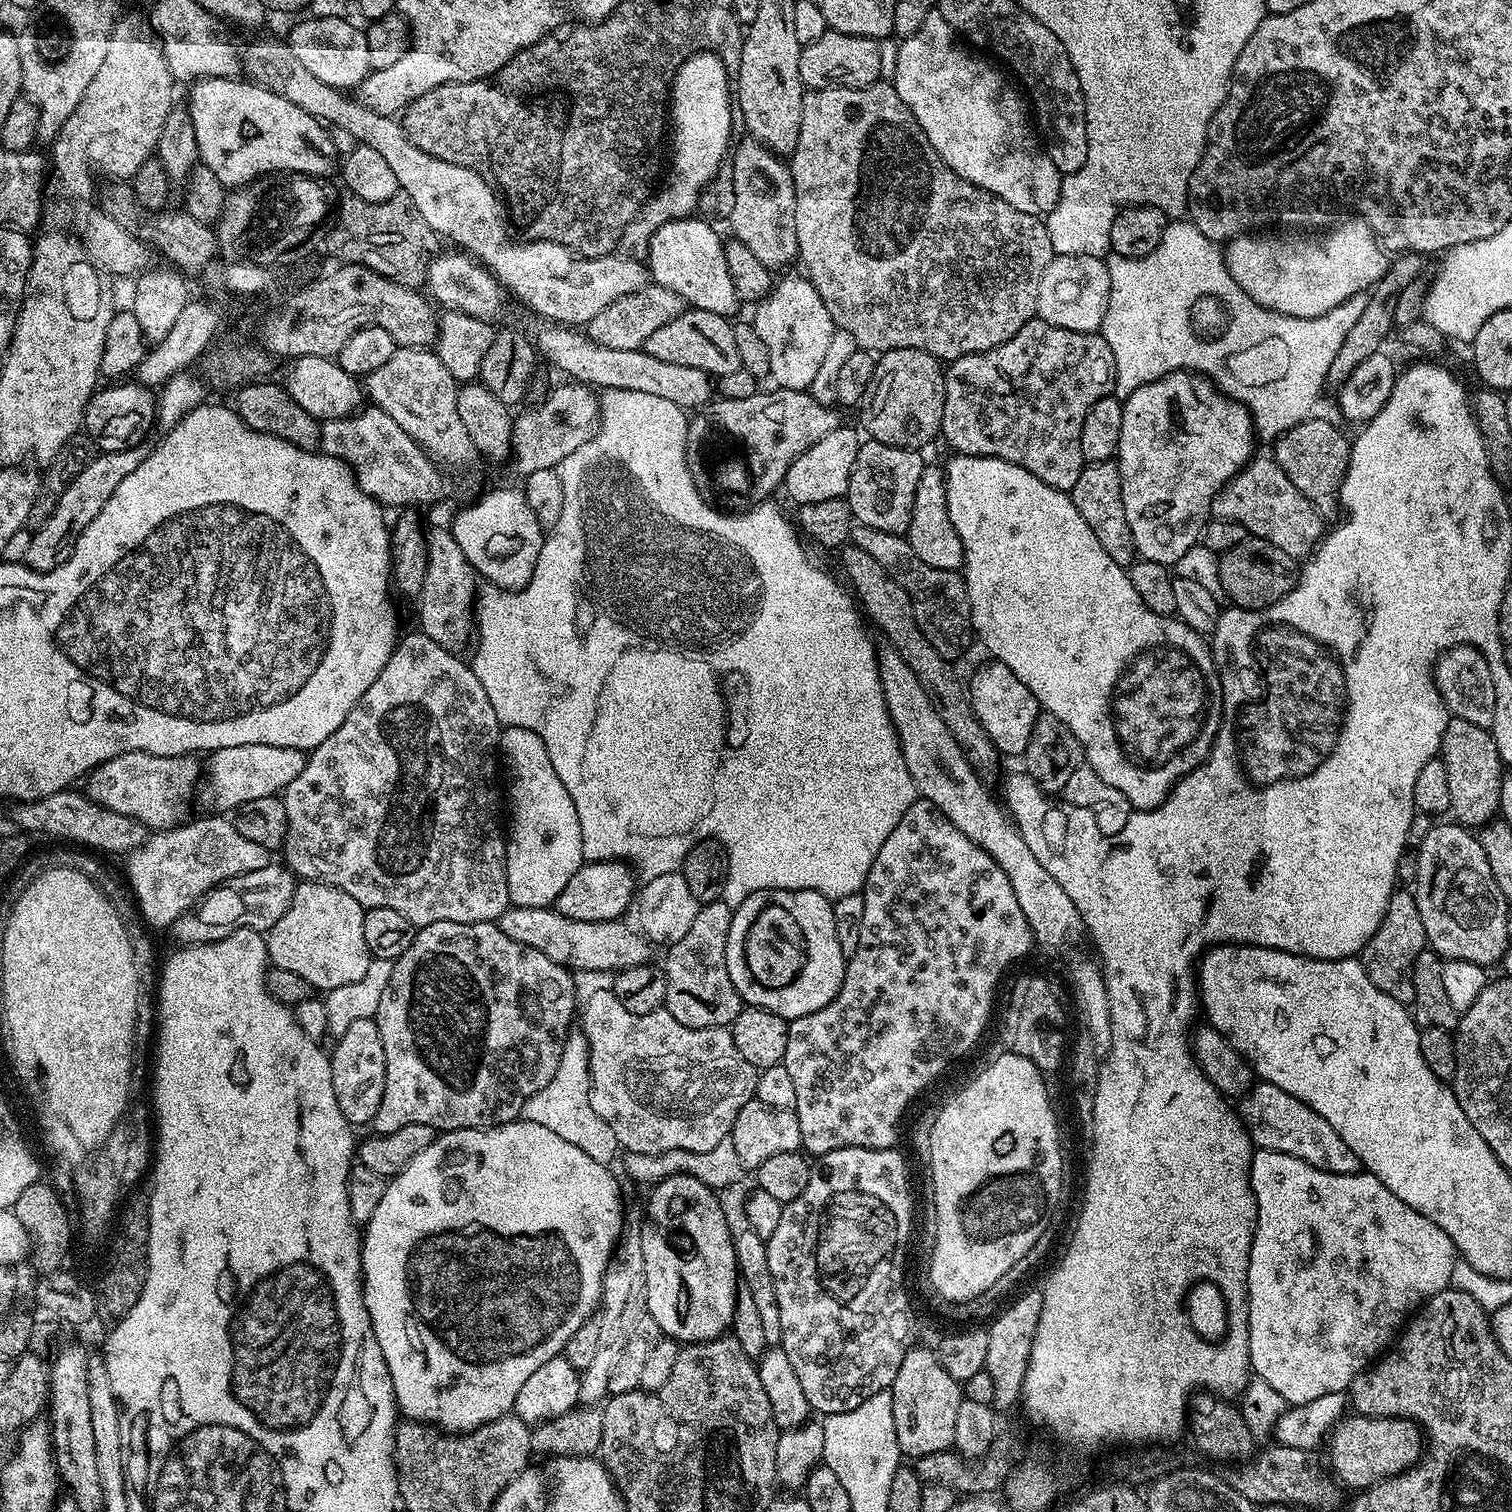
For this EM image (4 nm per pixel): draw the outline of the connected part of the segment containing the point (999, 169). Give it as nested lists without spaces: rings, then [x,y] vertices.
[[[934,10],[926,14],[922,26],[918,26],[914,34],[899,41],[897,74],[894,79],[898,98],[906,102],[910,114],[914,114],[926,138],[930,138],[930,146],[938,150],[938,158],[942,158],[942,162],[946,162],[946,166],[950,166],[958,178],[966,178],[966,182],[974,182],[974,186],[1002,198],[1002,202],[1010,202],[1014,210],[1047,217],[1060,197],[1062,174],[1044,153],[1029,105],[1021,89],[1015,83],[1012,85],[995,68],[995,63],[987,64],[983,55],[967,50],[972,51],[961,43],[958,33],[950,26],[950,22],[946,22],[946,18],[942,18],[940,12]]]

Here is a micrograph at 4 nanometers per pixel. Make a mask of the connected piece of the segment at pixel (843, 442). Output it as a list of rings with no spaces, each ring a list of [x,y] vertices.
[[[847,426],[836,428],[830,434],[826,434],[826,438],[811,444],[788,468],[782,488],[783,491],[788,491],[789,498],[794,502],[793,505],[813,504],[826,502],[830,498],[847,497],[850,474],[854,470],[854,458],[862,443],[861,433],[857,432]]]

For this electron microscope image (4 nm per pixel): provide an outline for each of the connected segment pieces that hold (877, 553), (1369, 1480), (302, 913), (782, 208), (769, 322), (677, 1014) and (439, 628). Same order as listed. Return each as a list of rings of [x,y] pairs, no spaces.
[[[856,524],[850,537],[851,543],[866,550],[906,590],[906,594],[912,603],[914,618],[926,634],[926,642],[938,650],[950,662],[956,659],[974,644],[974,633],[972,630],[972,615],[970,614],[970,598],[968,588],[964,584],[963,575],[959,571],[938,570],[934,566],[926,566],[918,554],[908,545],[903,535],[895,536],[882,530],[867,528],[864,524]]]
[[[1345,1415],[1328,1433],[1326,1449],[1332,1459],[1331,1471],[1345,1489],[1367,1490],[1378,1482],[1402,1474],[1419,1464],[1426,1447],[1426,1436],[1413,1420],[1397,1416]]]
[[[318,880],[297,883],[290,910],[266,933],[269,961],[275,967],[298,974],[298,978],[306,978],[316,990],[358,982],[374,959],[368,953],[366,934],[362,934],[365,911],[350,894],[332,884]]]
[[[745,138],[740,145],[735,145],[730,156],[730,171],[734,178],[734,210],[730,217],[732,223],[731,235],[747,246],[762,262],[762,266],[779,270],[787,266],[791,260],[795,261],[798,256],[798,234],[794,226],[794,210],[796,209],[796,191],[794,182],[796,177],[793,169],[783,164],[785,162],[759,140]]]
[[[799,275],[779,277],[773,283],[772,291],[755,305],[754,323],[762,342],[766,342],[766,354],[770,354],[771,379],[776,379],[779,387],[802,392],[814,382],[837,326],[807,275]]]
[[[724,899],[711,900],[698,910],[698,918],[694,918],[694,926],[682,942],[674,942],[667,949],[668,957],[662,961],[662,967],[666,974],[666,998],[664,1008],[682,1026],[691,1028],[728,1028],[738,1018],[742,1001],[738,990],[734,990],[734,982],[730,982],[730,974],[726,970],[726,938],[730,930],[733,908]]]
[[[429,527],[426,535],[428,565],[424,575],[424,590],[418,600],[420,603],[418,628],[444,648],[460,650],[460,647],[467,642],[468,636],[470,640],[474,632],[474,605],[478,595],[478,577],[470,566],[466,554],[462,554],[462,546],[454,542],[451,527]]]

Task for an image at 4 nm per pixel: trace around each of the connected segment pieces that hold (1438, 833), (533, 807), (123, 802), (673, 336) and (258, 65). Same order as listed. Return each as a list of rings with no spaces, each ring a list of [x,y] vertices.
[[[1437,823],[1430,830],[1430,834],[1426,834],[1415,858],[1414,895],[1418,902],[1418,914],[1422,914],[1422,926],[1428,939],[1427,947],[1437,952],[1445,961],[1474,962],[1474,966],[1482,966],[1486,970],[1491,969],[1491,964],[1499,965],[1510,946],[1510,901],[1502,894],[1502,890],[1498,890],[1498,882],[1494,882],[1494,874],[1490,874],[1490,862],[1486,862],[1486,854],[1482,854],[1479,839],[1463,824]]]
[[[504,728],[498,752],[502,757],[503,775],[504,772],[508,775],[506,808],[512,811],[512,821],[506,824],[508,899],[515,906],[547,908],[555,905],[566,882],[570,882],[586,862],[582,854],[582,826],[578,826],[578,810],[574,810],[574,798],[570,798],[566,786],[562,786],[562,778],[558,778],[558,770],[554,770],[554,762],[550,762],[550,754],[546,754],[544,739],[538,738],[538,734],[525,728]]]
[[[127,752],[118,754],[110,758],[104,764],[99,764],[93,768],[86,777],[86,795],[94,802],[114,810],[118,814],[126,814],[126,818],[139,820],[148,830],[163,830],[165,828],[175,828],[181,823],[184,807],[187,800],[192,796],[192,783],[196,780],[196,775],[201,775],[202,764],[195,755],[186,756],[155,756],[149,752]]]
[[[689,307],[674,322],[666,322],[664,326],[654,330],[650,338],[646,338],[643,351],[651,354],[654,358],[660,358],[662,362],[672,362],[678,366],[692,366],[694,370],[702,370],[713,378],[727,378],[734,374],[740,368],[740,359],[738,358],[738,346],[734,343],[733,321],[726,316],[710,314],[710,310],[698,310]]]
[[[260,40],[250,45],[248,52],[246,48],[246,56],[250,58],[247,69],[249,66],[252,71],[257,71],[255,77],[259,83],[285,96],[294,102],[294,106],[302,106],[306,114],[316,117],[325,125],[342,127],[354,136],[357,144],[378,150],[378,154],[386,158],[390,170],[394,170],[400,191],[410,194],[414,206],[418,206],[418,214],[426,218],[426,226],[434,229],[437,237],[449,236],[457,244],[453,244],[457,249],[479,261],[509,293],[512,291],[526,307],[545,316],[545,321],[586,326],[590,318],[606,310],[610,302],[648,287],[650,273],[647,267],[628,254],[581,258],[566,246],[549,240],[525,239],[520,242],[524,244],[515,244],[508,237],[505,205],[497,189],[485,177],[478,175],[473,168],[458,166],[418,150],[418,146],[414,146],[414,142],[405,136],[403,123],[399,119],[378,114],[352,99],[347,91],[318,82],[318,78],[314,78],[314,74],[310,74],[298,58],[294,58],[287,43]]]

